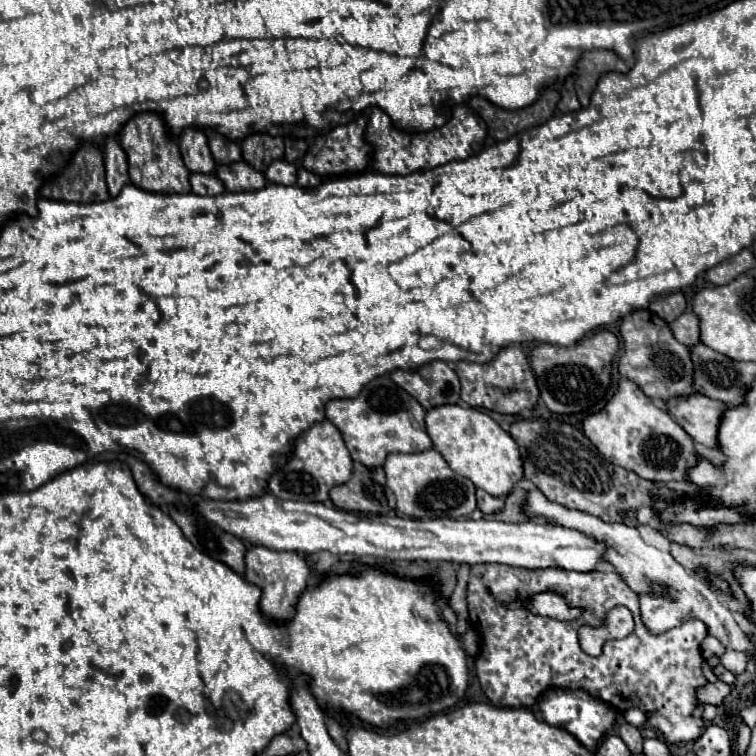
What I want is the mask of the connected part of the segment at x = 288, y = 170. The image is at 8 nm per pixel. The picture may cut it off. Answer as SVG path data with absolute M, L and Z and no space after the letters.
M274 160L268 170L264 172L266 180L268 182L274 182L274 184L284 184L284 186L292 186L296 184L296 164L294 162L288 162L288 160Z

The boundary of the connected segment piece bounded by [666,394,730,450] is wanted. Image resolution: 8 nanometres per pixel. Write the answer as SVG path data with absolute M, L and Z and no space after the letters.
M692 394L686 398L668 400L668 412L678 420L678 424L694 438L694 442L704 444L712 450L718 448L718 428L722 414L730 408L720 400L706 398L702 394Z

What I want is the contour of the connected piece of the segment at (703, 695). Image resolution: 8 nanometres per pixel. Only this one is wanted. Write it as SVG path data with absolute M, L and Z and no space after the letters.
M708 682L706 688L698 688L698 700L696 704L698 706L704 706L704 704L714 704L714 706L720 706L724 696L728 696L732 692L732 686L724 684L724 682Z

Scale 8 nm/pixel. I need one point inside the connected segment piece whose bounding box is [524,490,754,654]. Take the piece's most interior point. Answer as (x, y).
(639, 564)

